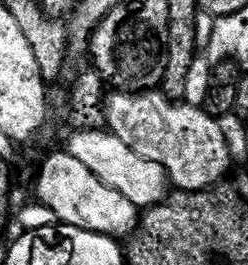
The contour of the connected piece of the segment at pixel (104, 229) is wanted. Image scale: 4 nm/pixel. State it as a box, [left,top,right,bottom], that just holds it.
[36,151,139,238]

